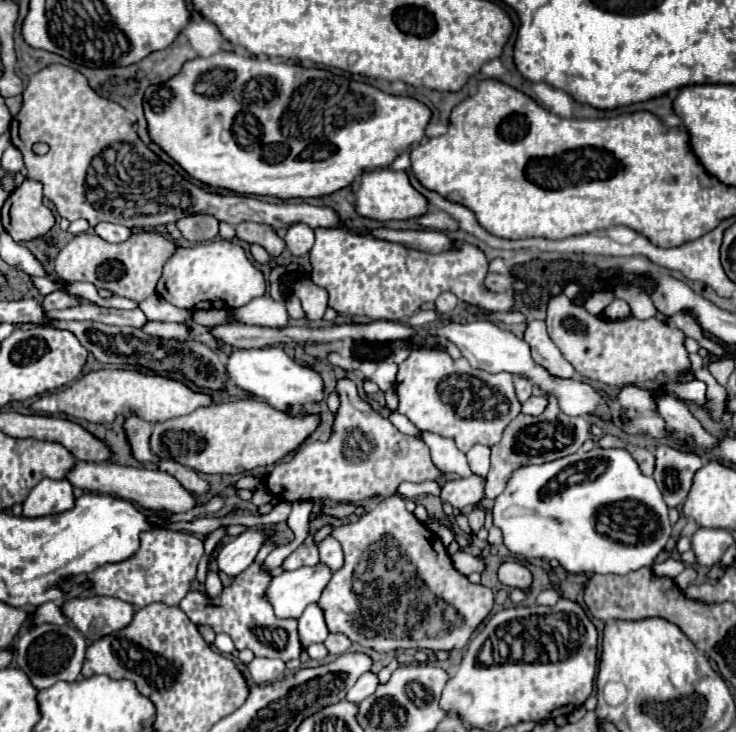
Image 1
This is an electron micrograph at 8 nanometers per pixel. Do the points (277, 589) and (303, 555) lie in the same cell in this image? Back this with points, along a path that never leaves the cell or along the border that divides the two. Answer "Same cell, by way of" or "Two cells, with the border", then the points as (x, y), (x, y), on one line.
Two cells, with the border (283, 571), (299, 570), (306, 566), (313, 566), (315, 565), (315, 563), (318, 562)

